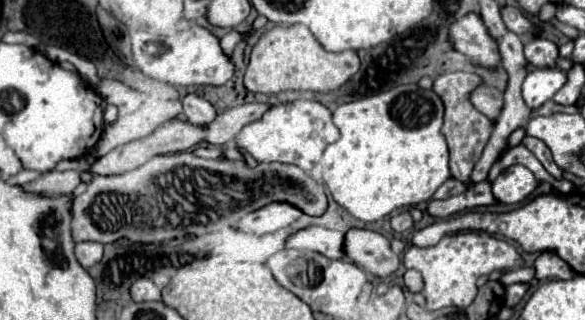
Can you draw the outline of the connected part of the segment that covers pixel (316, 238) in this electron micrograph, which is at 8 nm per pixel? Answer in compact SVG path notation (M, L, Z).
M309 225L299 229L297 233L291 233L285 239L287 249L305 249L305 251L317 251L329 259L341 259L341 239L343 231L325 229L319 225Z

